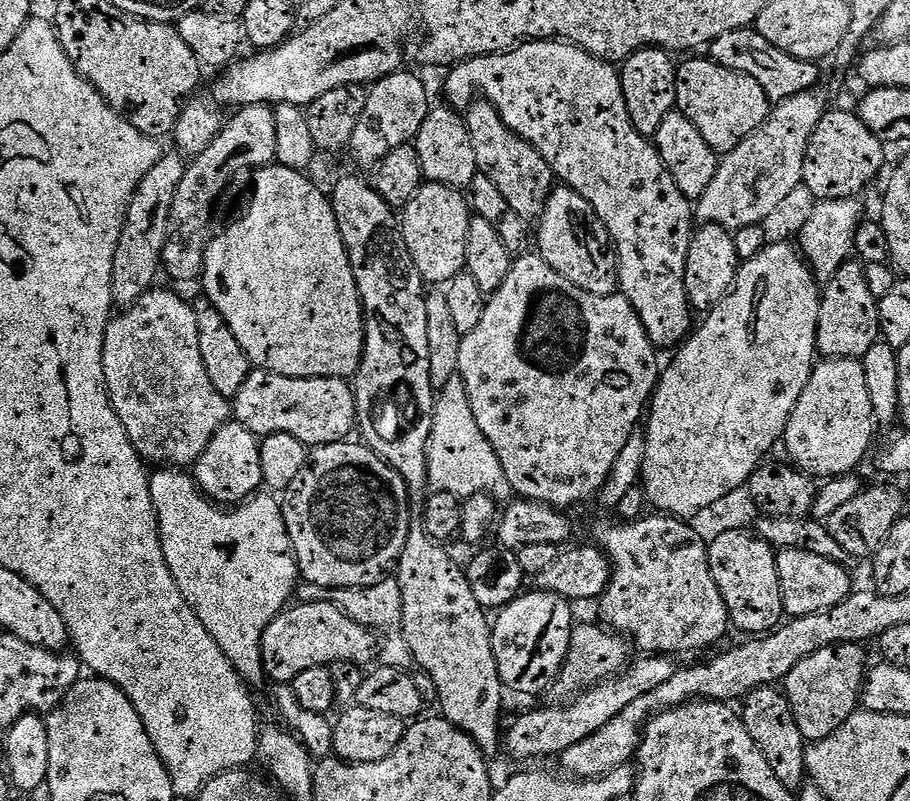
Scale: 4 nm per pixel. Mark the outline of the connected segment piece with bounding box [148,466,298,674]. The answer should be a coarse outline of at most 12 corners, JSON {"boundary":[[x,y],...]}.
{"boundary":[[148,478],[166,566],[237,672],[298,569],[280,504]]}

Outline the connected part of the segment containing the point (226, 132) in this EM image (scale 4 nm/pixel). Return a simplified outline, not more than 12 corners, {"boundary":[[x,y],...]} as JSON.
{"boundary":[[243,105],[185,170],[172,212],[206,213],[230,178],[275,161],[275,111]]}

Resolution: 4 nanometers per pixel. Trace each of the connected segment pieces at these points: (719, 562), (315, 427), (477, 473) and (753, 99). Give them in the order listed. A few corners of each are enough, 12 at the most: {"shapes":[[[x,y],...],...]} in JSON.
{"shapes":[[[746,528],[708,544],[733,629],[785,610],[772,545]],[[252,370],[230,412],[263,438],[347,437],[352,389],[336,374]],[[459,375],[438,388],[427,483],[441,492],[512,487],[474,422]],[[710,58],[679,61],[675,107],[713,152],[770,111],[766,90]]]}

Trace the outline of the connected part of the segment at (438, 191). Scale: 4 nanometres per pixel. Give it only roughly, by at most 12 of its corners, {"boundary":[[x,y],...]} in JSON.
{"boundary":[[421,183],[398,231],[421,280],[461,271],[470,205]]}

